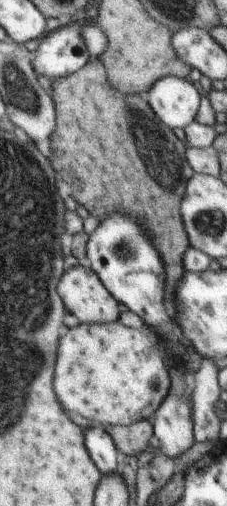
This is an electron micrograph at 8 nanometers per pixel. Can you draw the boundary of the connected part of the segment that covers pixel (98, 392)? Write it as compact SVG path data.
M119 321L114 323L81 323L68 328L68 333L60 337L58 361L54 371L54 391L62 407L68 413L78 413L90 421L98 421L103 427L129 426L133 423L152 419L157 409L166 399L171 377L158 351L156 341L142 329L128 329Z

